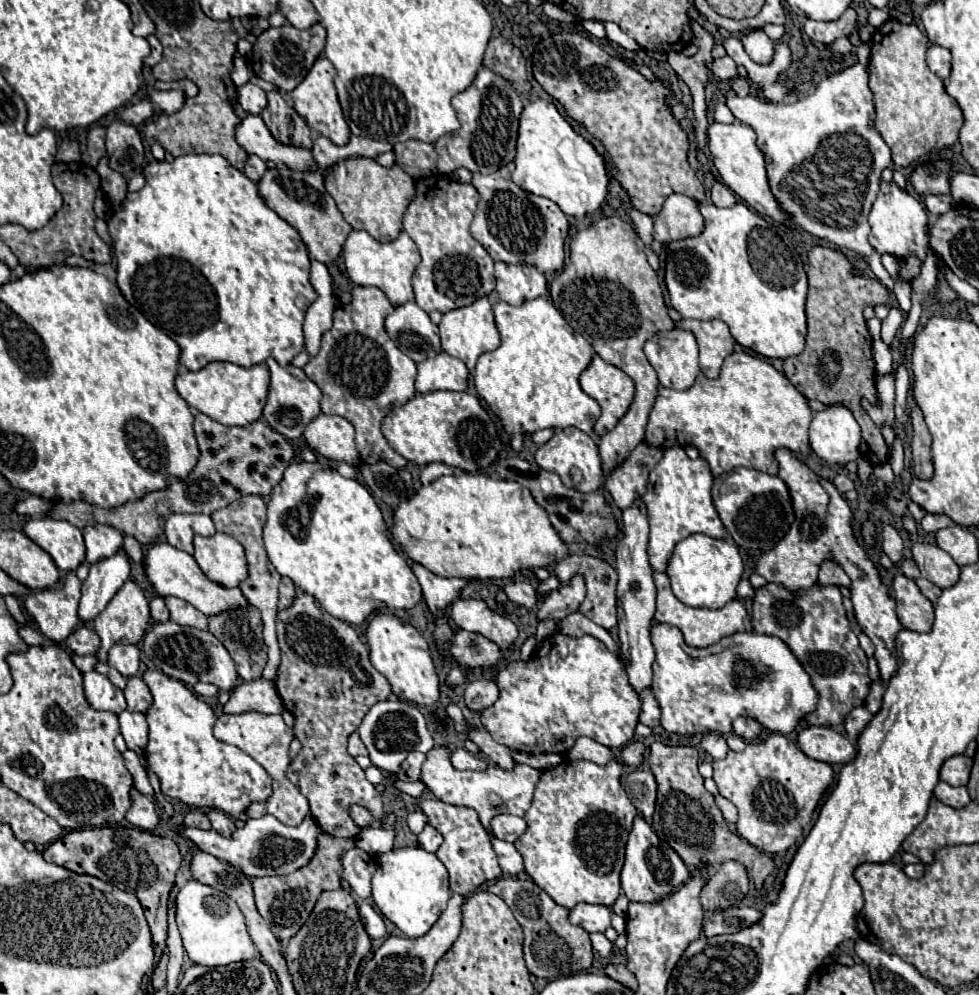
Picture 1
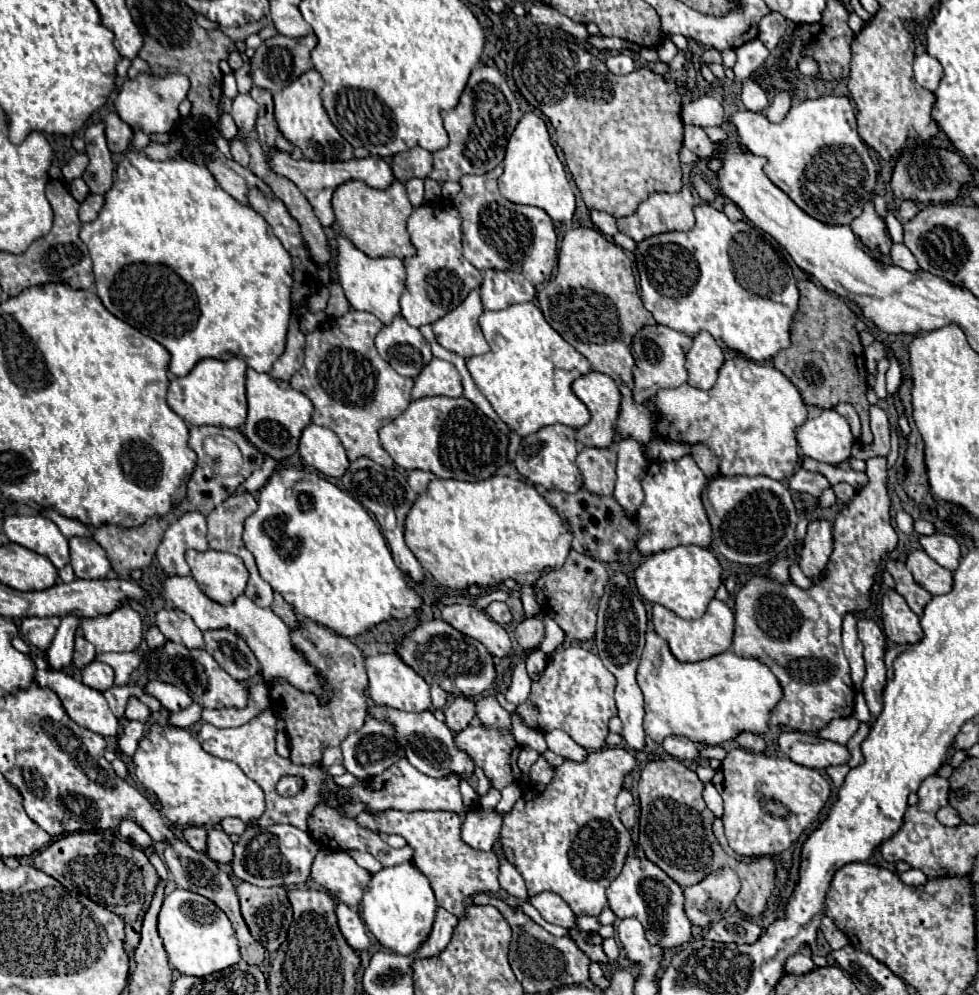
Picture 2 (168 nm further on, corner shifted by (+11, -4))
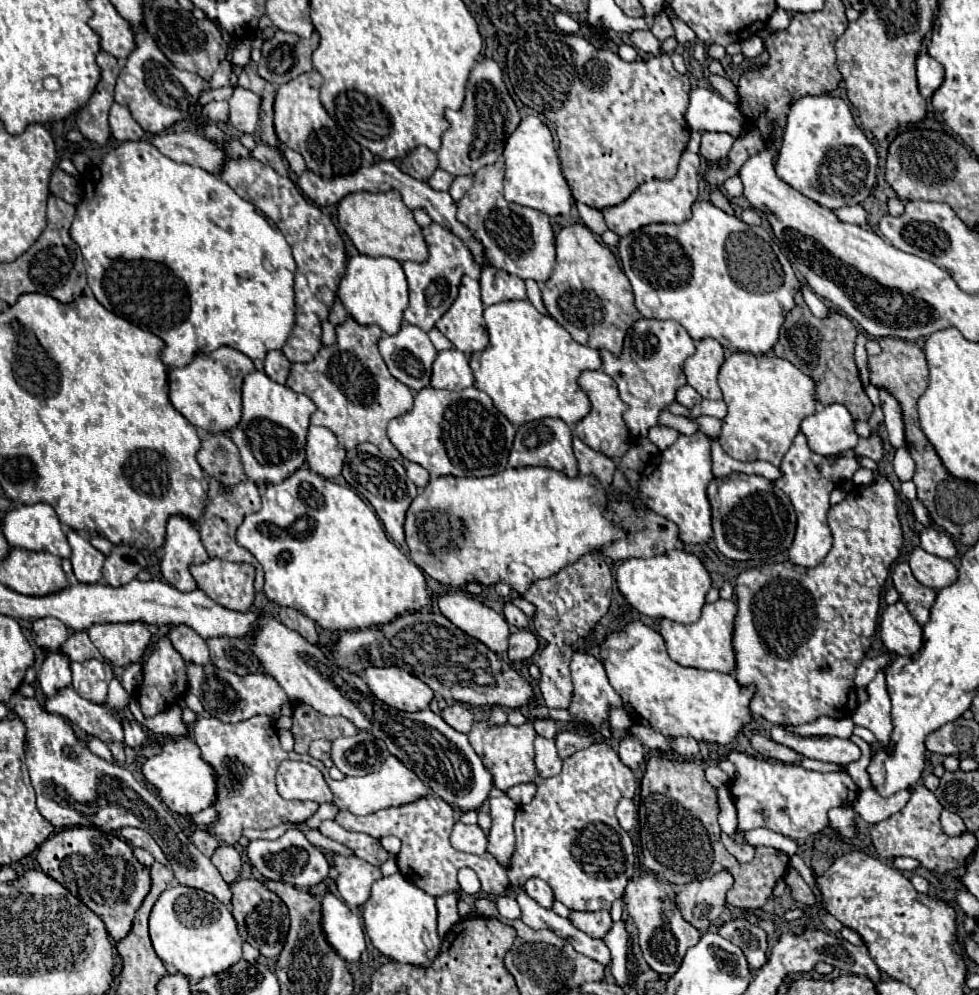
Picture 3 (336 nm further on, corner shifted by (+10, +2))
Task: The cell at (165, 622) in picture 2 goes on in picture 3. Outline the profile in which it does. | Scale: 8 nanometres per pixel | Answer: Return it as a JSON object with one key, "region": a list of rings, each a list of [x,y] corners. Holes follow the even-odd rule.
{"region":[[[179,625],[169,631],[169,639],[177,653],[181,653],[185,663],[199,663],[199,665],[209,665],[209,649],[207,643],[187,625]]]}

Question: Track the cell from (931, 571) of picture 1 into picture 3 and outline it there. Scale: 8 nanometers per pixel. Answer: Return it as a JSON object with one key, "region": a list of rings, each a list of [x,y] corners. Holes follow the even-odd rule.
{"region":[[[915,547],[909,555],[909,567],[915,575],[915,579],[929,587],[929,589],[943,589],[957,581],[957,569],[949,559],[941,559],[937,555],[931,555],[923,551],[921,547]]]}

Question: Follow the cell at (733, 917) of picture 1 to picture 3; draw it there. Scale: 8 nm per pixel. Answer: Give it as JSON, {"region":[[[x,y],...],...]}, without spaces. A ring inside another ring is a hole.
{"region":[[[733,919],[719,929],[719,935],[729,939],[731,943],[739,945],[739,949],[745,953],[745,959],[749,961],[749,969],[757,971],[761,965],[765,965],[767,935],[761,927],[751,925],[745,919]]]}

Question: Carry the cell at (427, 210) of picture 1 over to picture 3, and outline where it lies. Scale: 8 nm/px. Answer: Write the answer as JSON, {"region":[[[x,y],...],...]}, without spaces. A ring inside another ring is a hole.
{"region":[[[431,223],[427,229],[423,229],[423,237],[429,247],[429,259],[425,263],[413,263],[413,261],[403,263],[403,271],[409,285],[409,305],[404,311],[404,320],[411,325],[421,327],[423,331],[429,331],[435,327],[441,315],[453,305],[461,277],[471,275],[479,279],[479,267],[475,265],[463,241],[455,237],[451,231],[443,229],[441,225]]]}

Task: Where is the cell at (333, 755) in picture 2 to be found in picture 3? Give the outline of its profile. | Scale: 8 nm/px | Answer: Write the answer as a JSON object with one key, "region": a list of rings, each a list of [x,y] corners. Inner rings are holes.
{"region":[[[313,741],[313,743],[309,745],[309,751],[307,751],[307,753],[309,753],[313,759],[323,761],[323,759],[329,757],[329,747],[331,747],[329,741]]]}

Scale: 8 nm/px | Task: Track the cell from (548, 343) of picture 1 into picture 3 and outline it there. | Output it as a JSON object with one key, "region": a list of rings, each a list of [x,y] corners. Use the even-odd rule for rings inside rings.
{"region":[[[529,301],[495,303],[491,307],[485,307],[483,317],[487,321],[491,341],[479,355],[477,353],[471,355],[471,367],[475,371],[475,387],[485,391],[493,399],[495,407],[515,427],[545,417],[557,417],[563,419],[567,425],[573,425],[591,411],[591,403],[577,385],[577,377],[581,375],[581,371],[601,369],[603,361],[599,357],[599,351],[577,343],[555,319],[541,315]]]}

